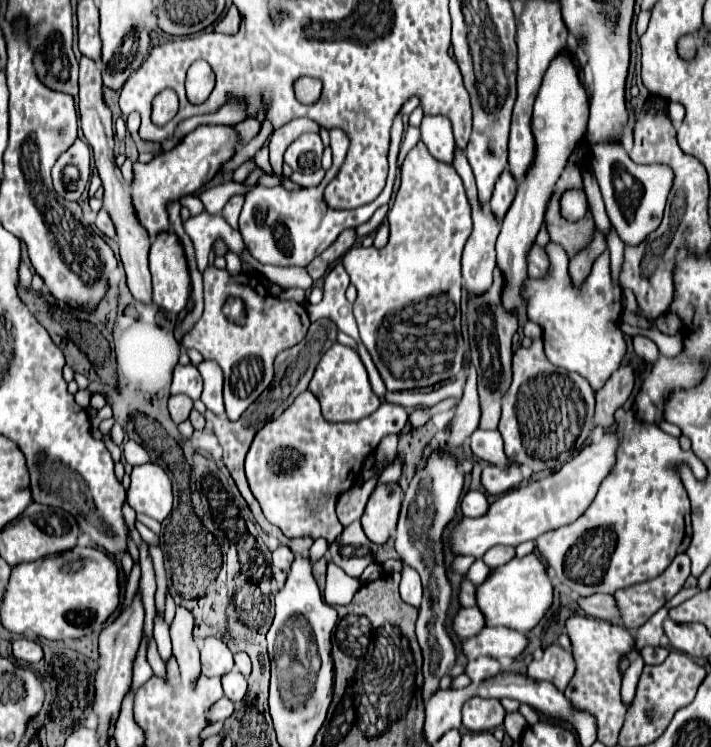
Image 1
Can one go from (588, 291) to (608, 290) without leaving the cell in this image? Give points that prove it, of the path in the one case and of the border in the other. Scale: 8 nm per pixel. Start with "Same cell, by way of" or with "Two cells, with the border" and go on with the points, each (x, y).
Same cell, by way of (599, 282)

